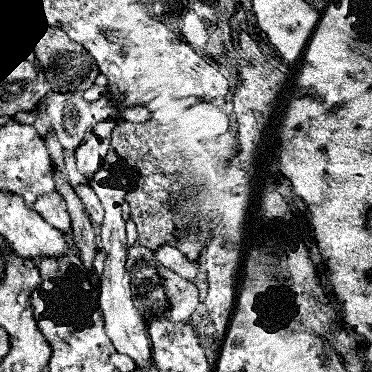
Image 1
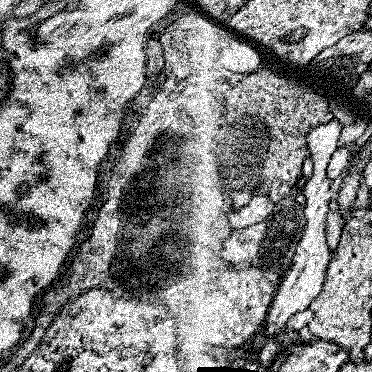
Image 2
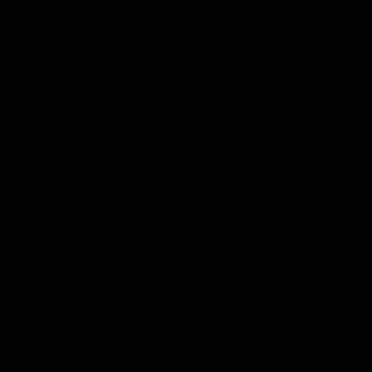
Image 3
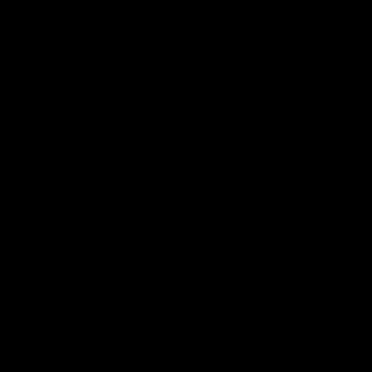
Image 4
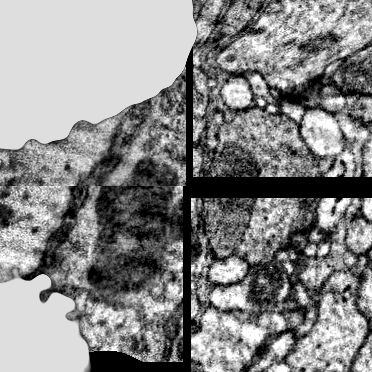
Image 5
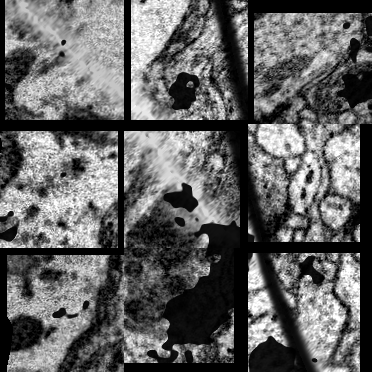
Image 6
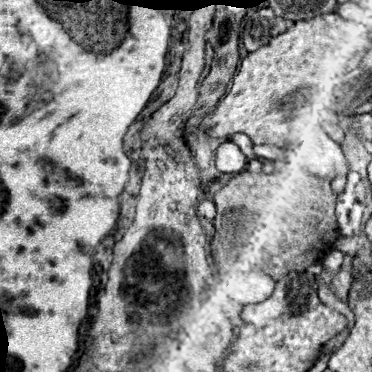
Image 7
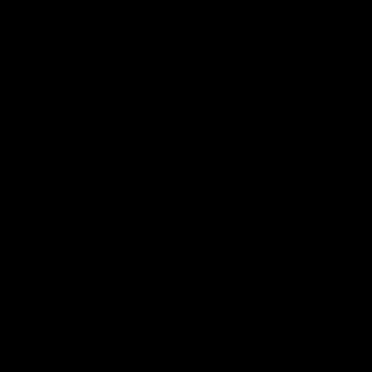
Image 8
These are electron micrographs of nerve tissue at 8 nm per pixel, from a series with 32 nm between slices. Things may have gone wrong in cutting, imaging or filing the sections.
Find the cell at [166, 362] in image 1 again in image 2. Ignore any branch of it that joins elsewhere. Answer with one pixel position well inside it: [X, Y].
[237, 310]

